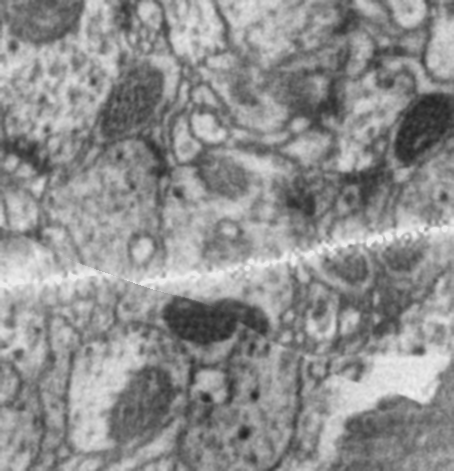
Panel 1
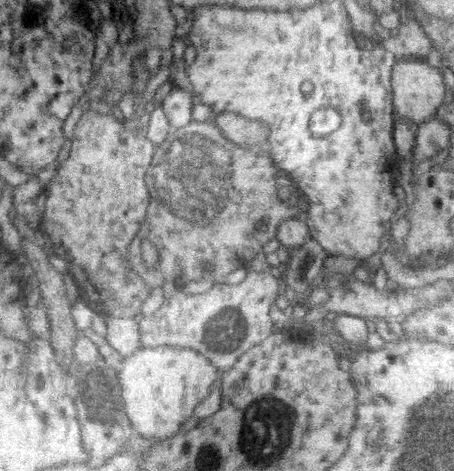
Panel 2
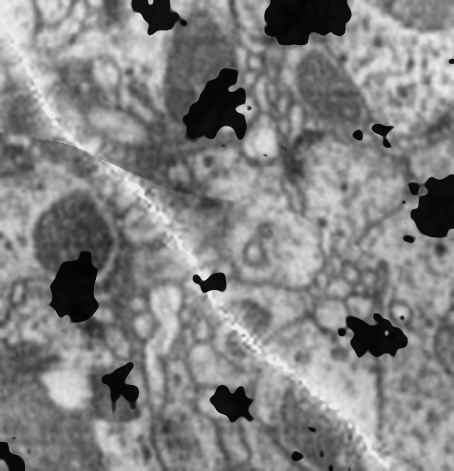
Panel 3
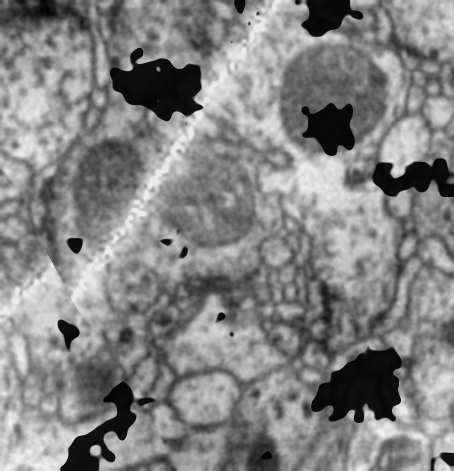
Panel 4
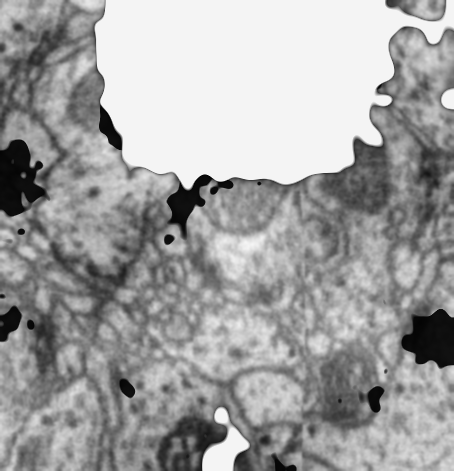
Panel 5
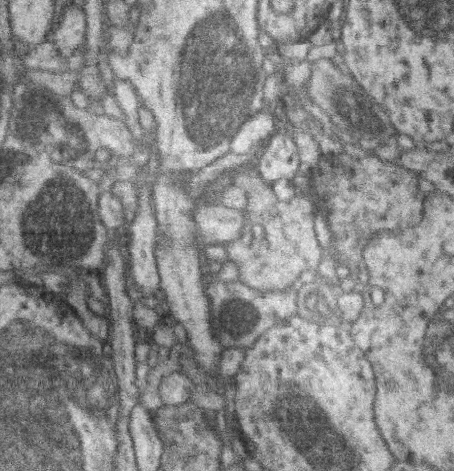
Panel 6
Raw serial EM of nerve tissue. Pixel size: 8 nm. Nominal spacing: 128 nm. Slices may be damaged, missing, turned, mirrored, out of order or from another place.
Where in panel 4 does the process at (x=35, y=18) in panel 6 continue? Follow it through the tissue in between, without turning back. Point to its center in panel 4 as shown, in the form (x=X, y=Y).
(x=408, y=142)

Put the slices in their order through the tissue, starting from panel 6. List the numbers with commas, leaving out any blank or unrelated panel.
6, 3, 1, 2, 5, 4

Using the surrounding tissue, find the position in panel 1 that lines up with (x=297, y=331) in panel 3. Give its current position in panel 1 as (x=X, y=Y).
(x=137, y=325)

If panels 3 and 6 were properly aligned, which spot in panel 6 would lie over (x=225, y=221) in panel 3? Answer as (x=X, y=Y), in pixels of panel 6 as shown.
(x=217, y=222)

